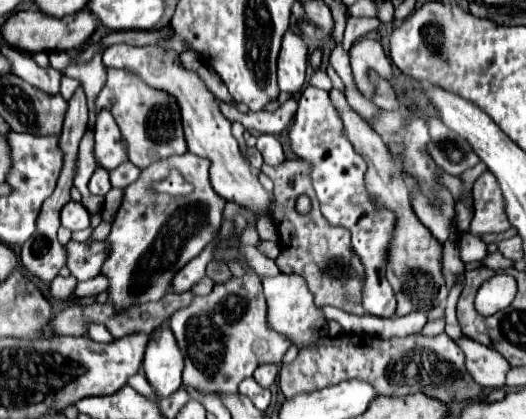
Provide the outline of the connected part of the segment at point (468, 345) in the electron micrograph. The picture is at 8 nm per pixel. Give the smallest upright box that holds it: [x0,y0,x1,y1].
[456,337,510,389]

